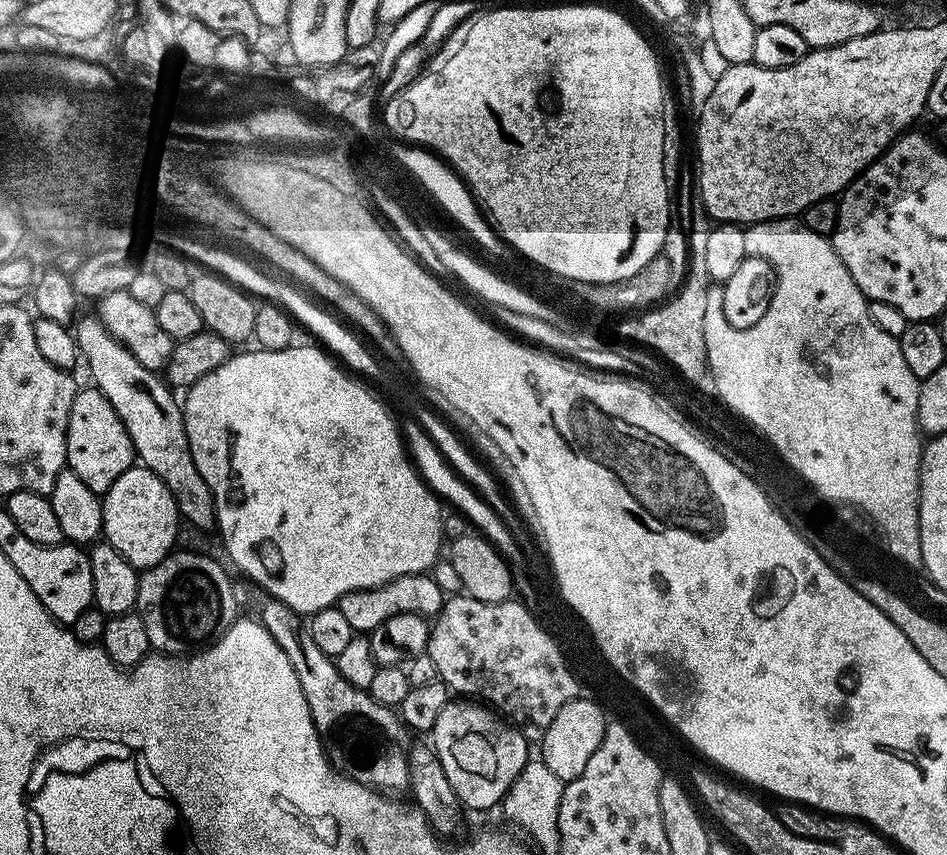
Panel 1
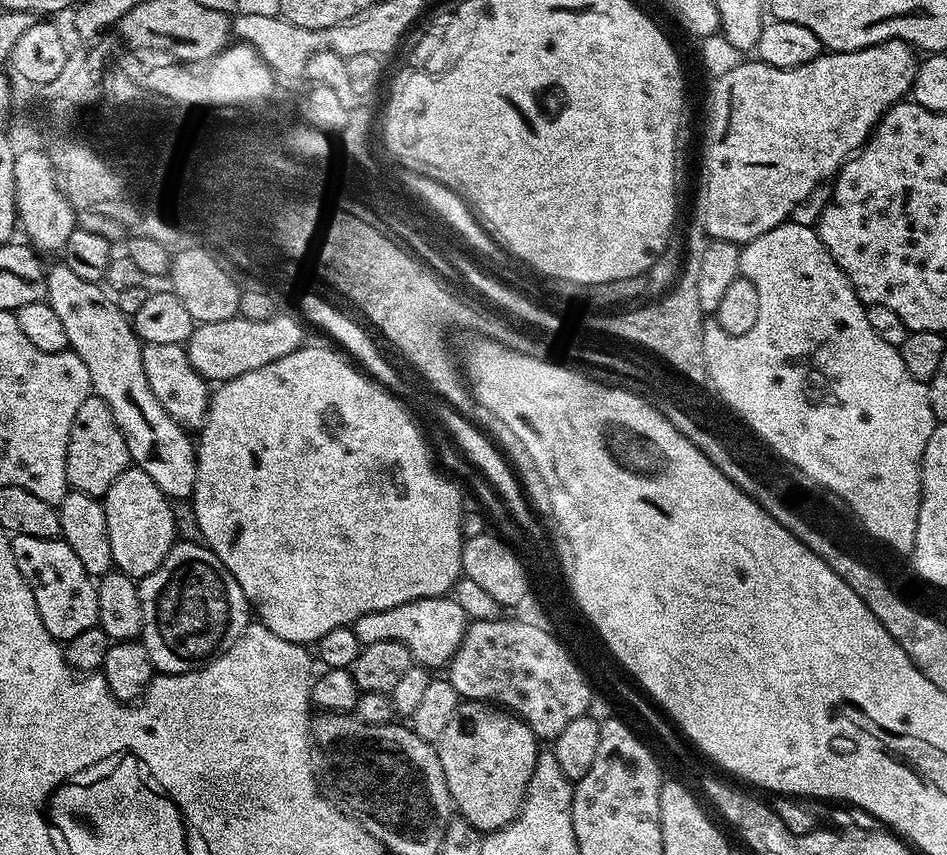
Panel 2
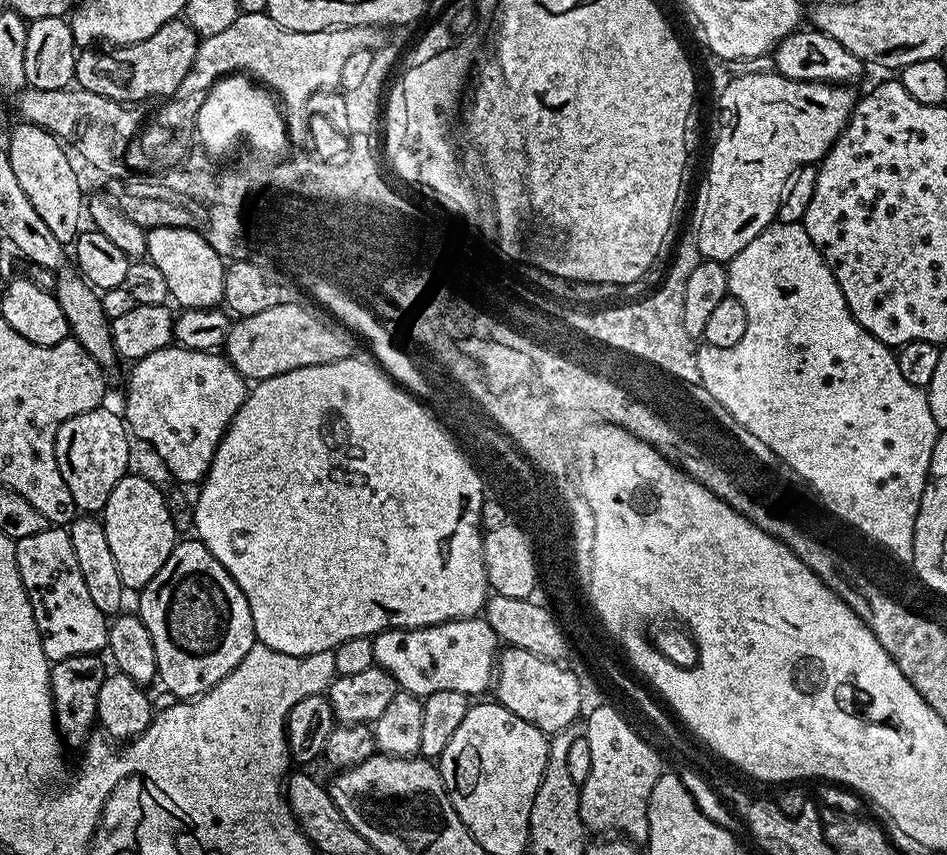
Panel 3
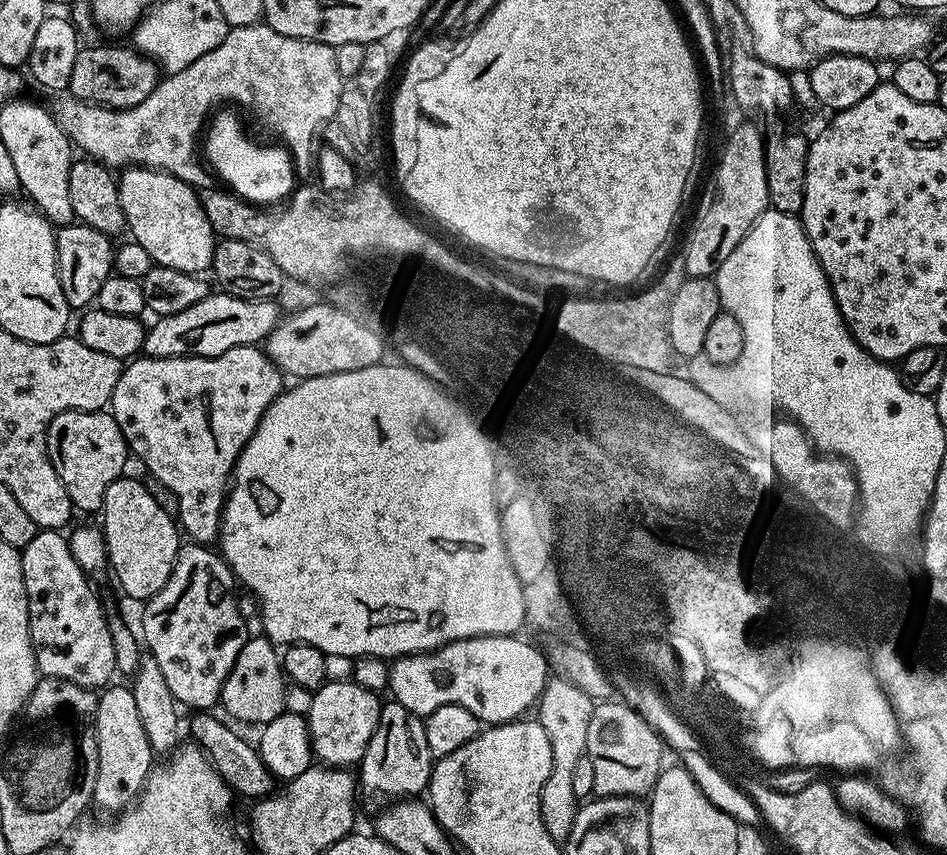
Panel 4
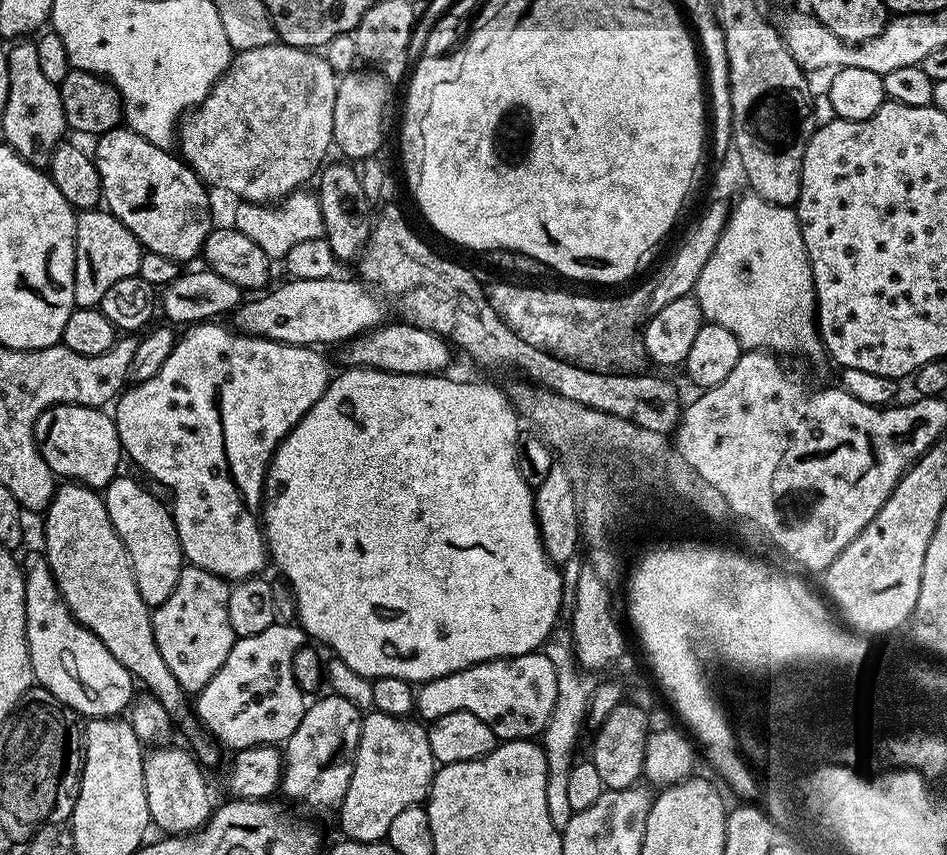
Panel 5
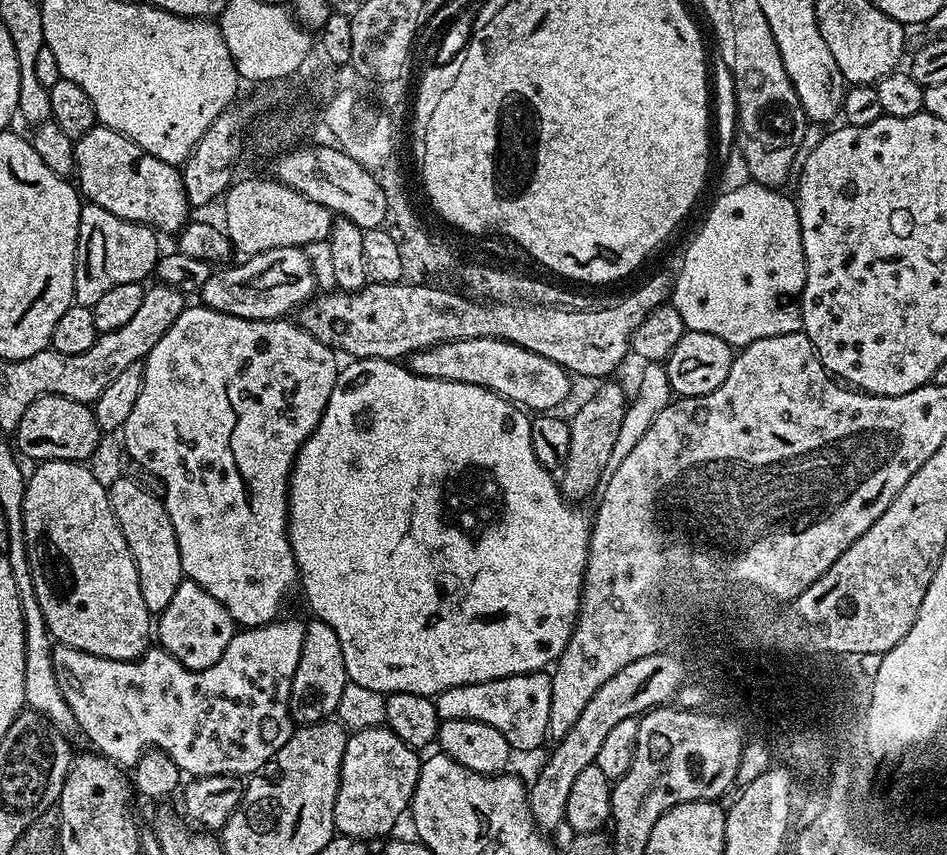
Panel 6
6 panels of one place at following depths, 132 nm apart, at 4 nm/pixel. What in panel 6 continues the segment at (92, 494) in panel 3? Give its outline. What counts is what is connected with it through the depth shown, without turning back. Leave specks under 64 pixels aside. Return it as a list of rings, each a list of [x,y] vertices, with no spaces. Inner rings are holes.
[[[39,396],[22,414],[14,433],[14,448],[21,457],[29,456],[32,462],[42,460],[78,460],[87,461],[87,456],[92,456],[96,452],[96,447],[100,444],[102,433],[96,424],[95,411],[89,405],[71,400],[65,396]]]

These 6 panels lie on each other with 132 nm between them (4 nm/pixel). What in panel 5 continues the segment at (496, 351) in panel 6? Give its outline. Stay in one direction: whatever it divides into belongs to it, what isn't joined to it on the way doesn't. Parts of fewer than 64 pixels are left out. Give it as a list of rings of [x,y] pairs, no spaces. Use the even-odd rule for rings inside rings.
[[[385,322],[380,327],[347,341],[342,351],[345,365],[354,368],[377,368],[379,372],[393,372],[403,376],[430,376],[445,371],[444,367],[452,360],[453,349],[449,341],[437,332],[403,322]]]

